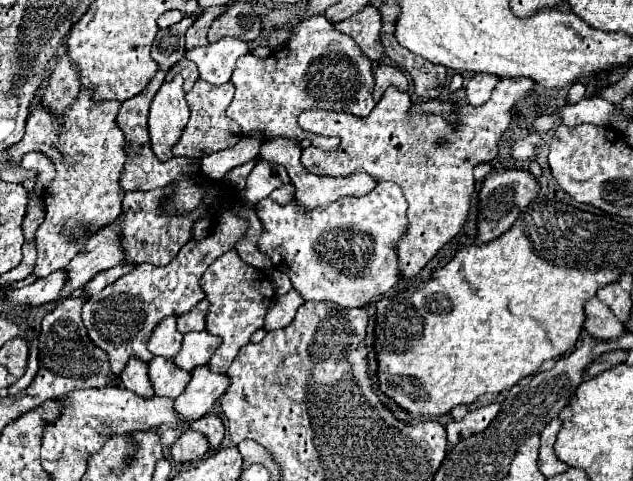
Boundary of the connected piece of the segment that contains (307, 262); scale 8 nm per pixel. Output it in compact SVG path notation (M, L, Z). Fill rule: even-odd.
M379 182L365 196L347 196L337 200L331 206L321 206L311 212L305 212L295 202L285 206L273 202L271 198L263 198L257 204L257 216L263 222L265 232L259 238L259 250L265 252L277 270L287 274L293 282L293 288L303 296L303 300L313 302L333 302L341 308L359 308L369 302L381 298L399 282L397 270L397 240L405 232L405 210L407 202L403 192L393 182Z

